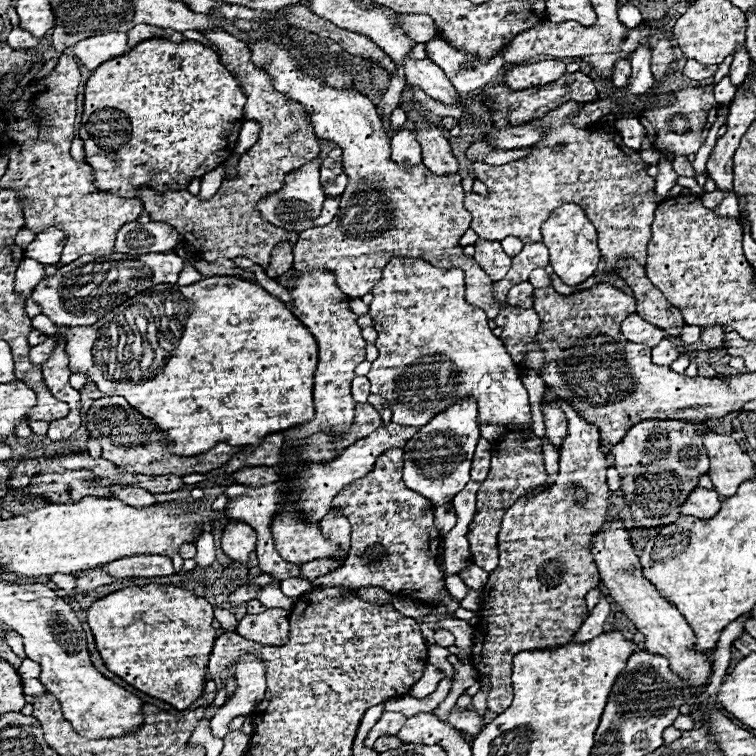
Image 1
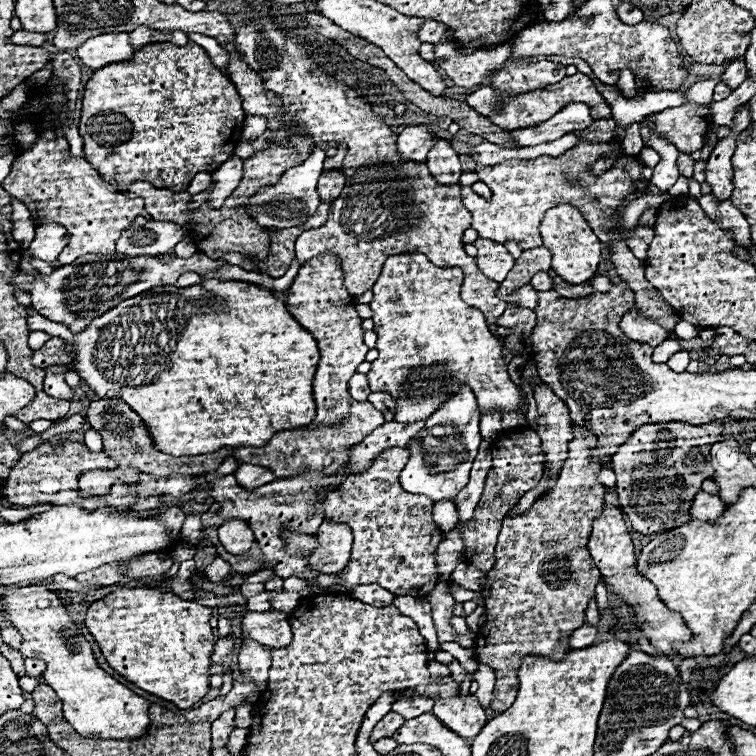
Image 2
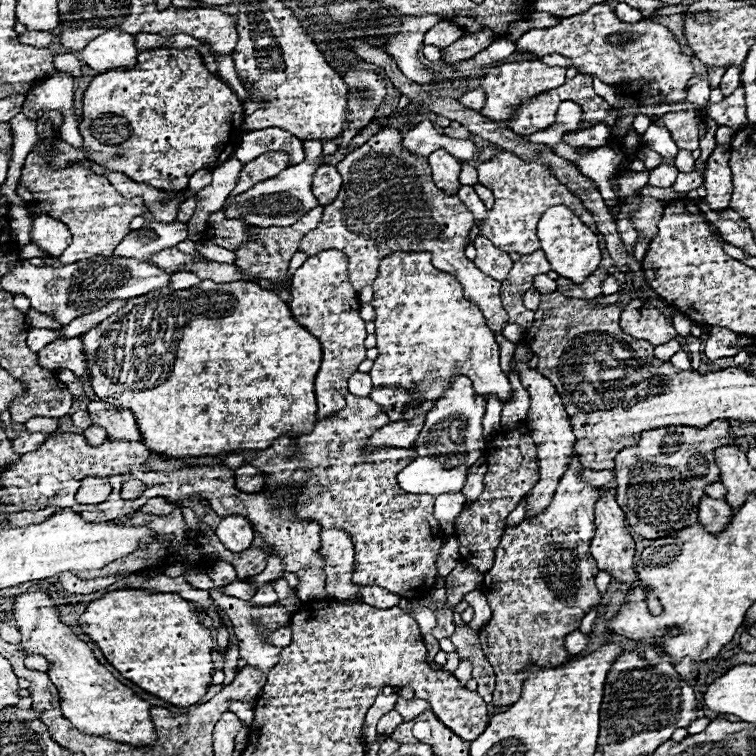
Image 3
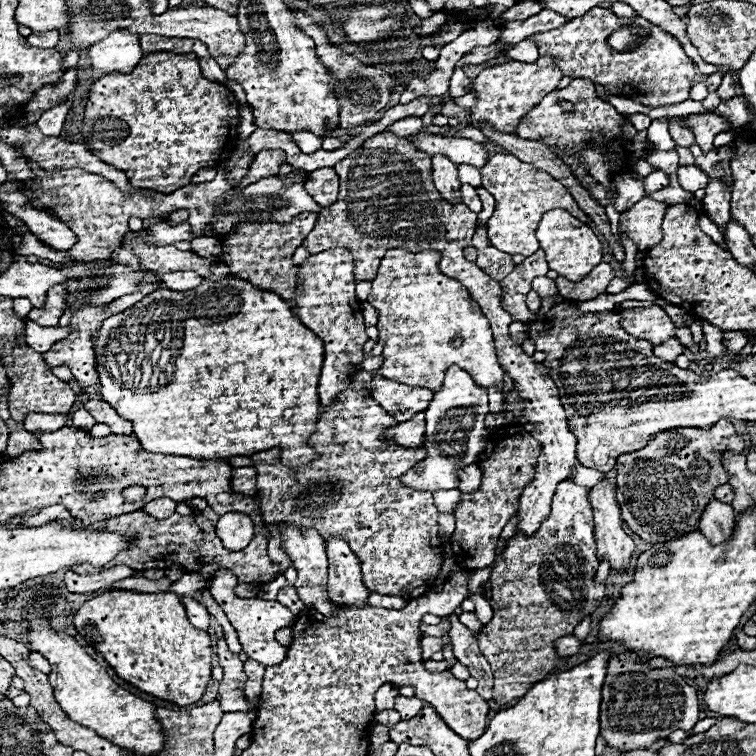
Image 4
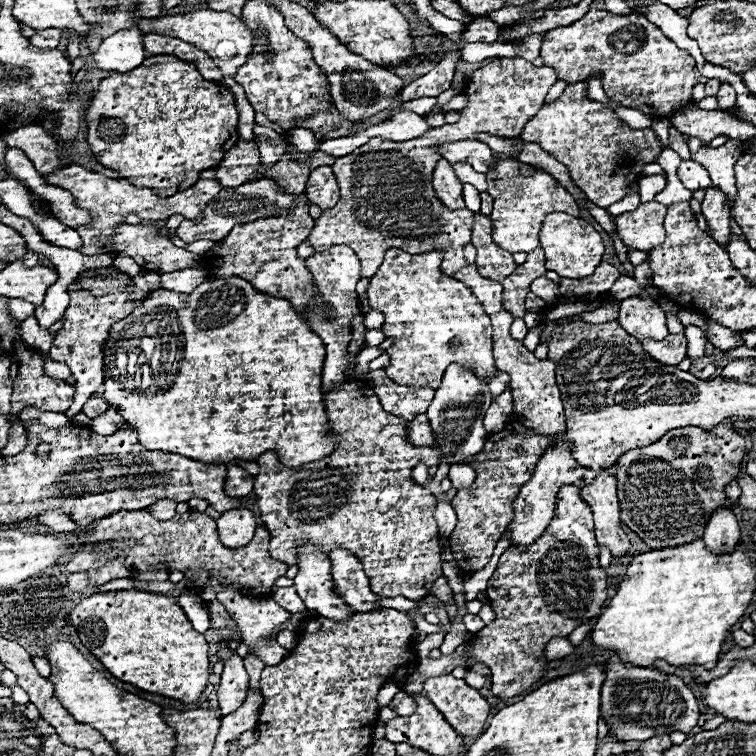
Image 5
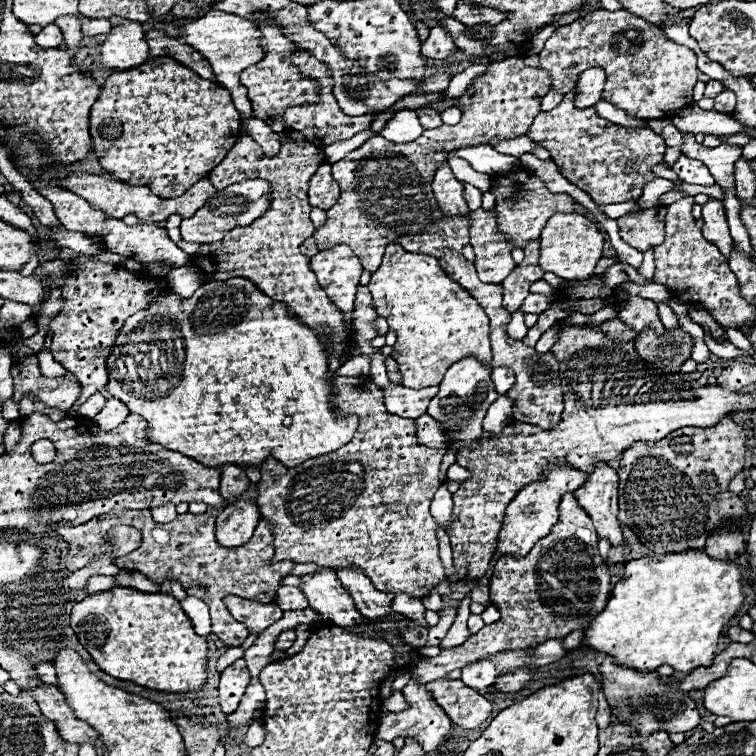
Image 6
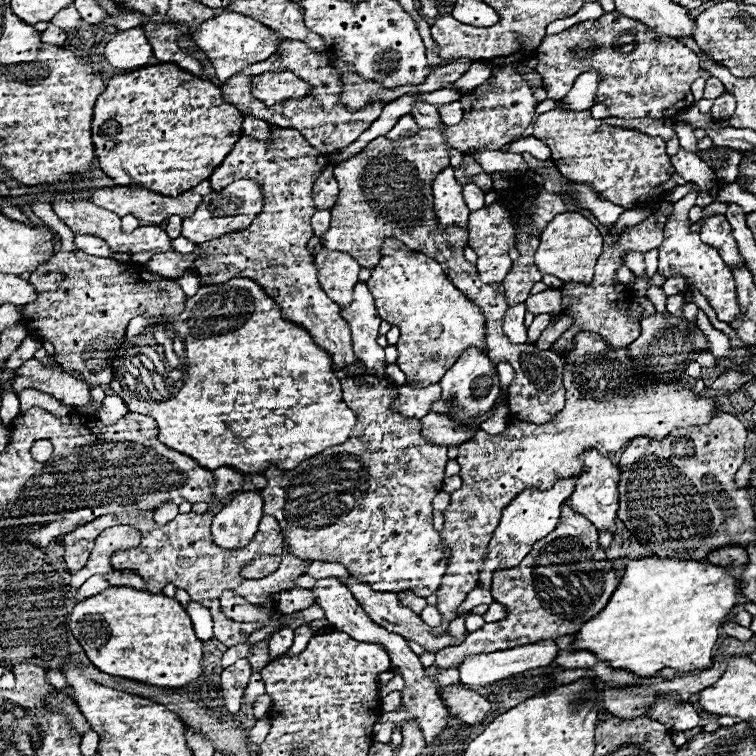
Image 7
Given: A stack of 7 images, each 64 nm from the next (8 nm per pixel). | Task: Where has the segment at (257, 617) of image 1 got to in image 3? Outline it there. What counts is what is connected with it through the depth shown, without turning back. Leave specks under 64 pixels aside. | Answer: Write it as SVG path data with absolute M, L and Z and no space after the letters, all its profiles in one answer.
M288 626L278 628L276 632L272 632L272 634L268 636L268 642L270 642L270 644L276 644L276 646L280 646L280 648L288 646L290 640L292 640L292 634L290 634L290 628L288 628Z

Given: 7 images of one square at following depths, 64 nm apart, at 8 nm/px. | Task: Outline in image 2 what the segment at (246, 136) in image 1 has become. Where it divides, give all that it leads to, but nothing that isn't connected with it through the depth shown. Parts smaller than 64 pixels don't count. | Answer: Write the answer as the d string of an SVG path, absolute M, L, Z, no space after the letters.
M246 116L242 136L244 138L254 138L254 136L260 136L266 128L268 128L268 122L266 122L264 116Z

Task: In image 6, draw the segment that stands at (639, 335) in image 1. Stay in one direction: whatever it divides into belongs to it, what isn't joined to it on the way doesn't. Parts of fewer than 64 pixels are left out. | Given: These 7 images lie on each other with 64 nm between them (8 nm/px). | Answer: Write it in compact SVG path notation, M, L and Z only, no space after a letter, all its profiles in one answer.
M634 296L622 304L620 318L630 328L636 328L636 332L642 332L646 326L652 326L656 332L664 332L664 326L658 318L656 304L652 300L640 298L640 296Z

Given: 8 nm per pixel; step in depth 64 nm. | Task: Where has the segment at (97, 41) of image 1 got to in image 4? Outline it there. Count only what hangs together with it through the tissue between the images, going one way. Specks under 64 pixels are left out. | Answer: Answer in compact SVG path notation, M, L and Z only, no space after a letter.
M118 30L94 44L88 50L88 58L92 62L92 68L102 70L106 74L110 72L132 72L138 62L142 60L144 52L138 42L138 34L132 34L128 30Z

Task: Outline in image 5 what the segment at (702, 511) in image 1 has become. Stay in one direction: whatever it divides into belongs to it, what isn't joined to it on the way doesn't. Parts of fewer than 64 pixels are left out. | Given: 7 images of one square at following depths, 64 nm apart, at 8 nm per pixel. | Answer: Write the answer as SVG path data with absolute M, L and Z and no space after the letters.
M726 508L716 510L706 524L702 540L706 548L714 554L732 552L736 548L736 542L740 542L740 526L736 522L734 512Z

